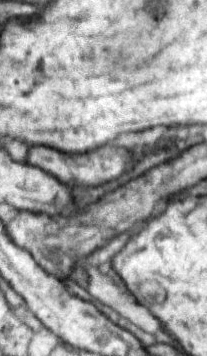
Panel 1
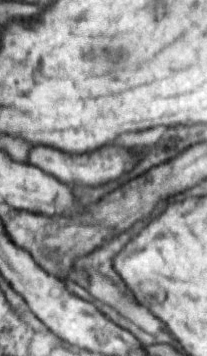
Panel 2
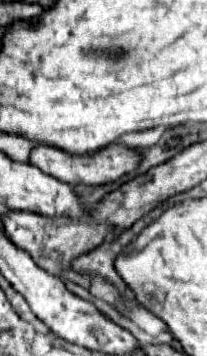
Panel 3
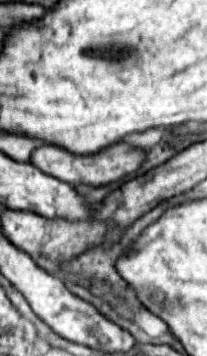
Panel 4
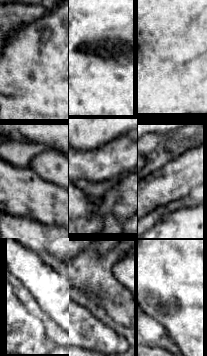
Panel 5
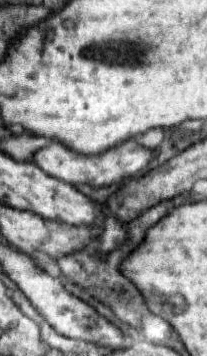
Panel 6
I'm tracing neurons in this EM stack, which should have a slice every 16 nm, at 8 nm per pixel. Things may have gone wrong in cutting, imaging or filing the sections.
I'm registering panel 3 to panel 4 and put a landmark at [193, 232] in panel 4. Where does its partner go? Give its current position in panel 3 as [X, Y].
[193, 232]

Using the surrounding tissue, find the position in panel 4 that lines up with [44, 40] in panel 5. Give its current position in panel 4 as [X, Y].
[46, 40]

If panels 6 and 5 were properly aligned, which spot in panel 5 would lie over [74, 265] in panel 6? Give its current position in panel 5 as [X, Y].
[69, 269]

